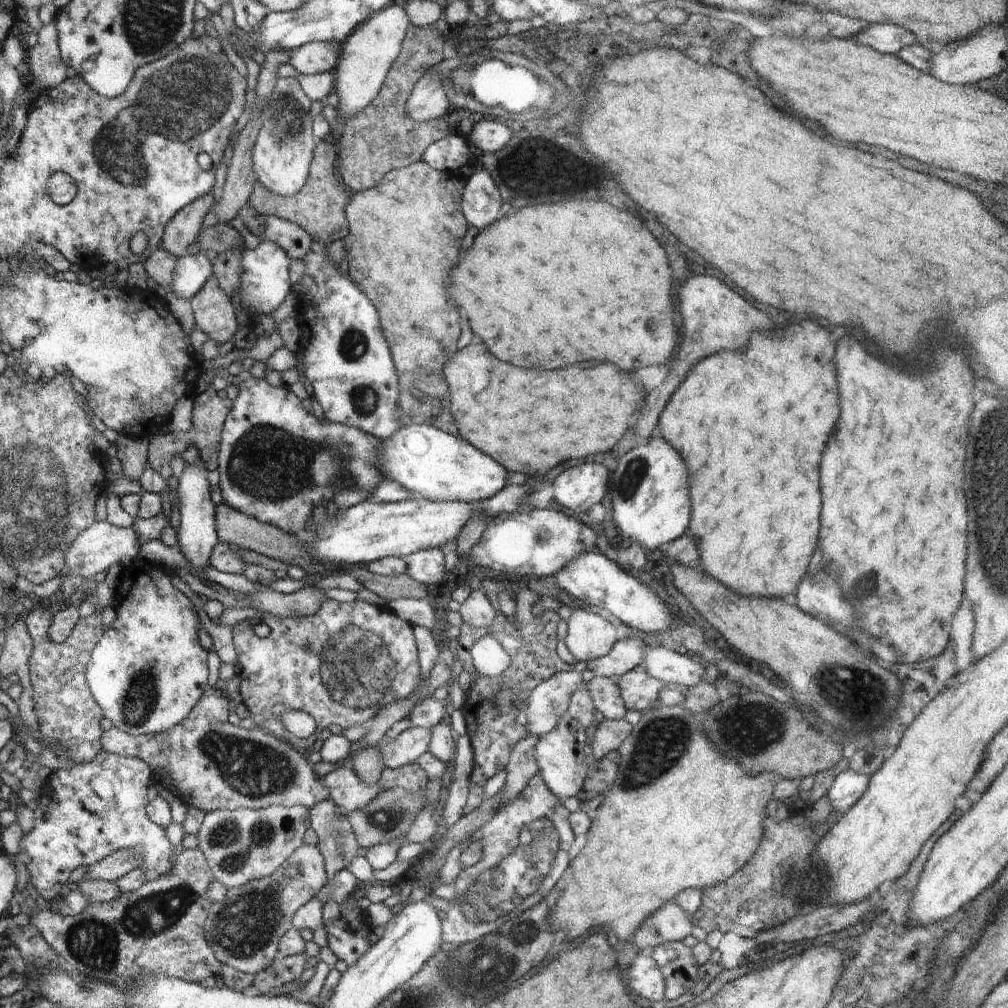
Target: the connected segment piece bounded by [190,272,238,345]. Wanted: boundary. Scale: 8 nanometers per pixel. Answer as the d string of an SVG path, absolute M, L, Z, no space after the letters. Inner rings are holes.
M216 272L208 282L190 298L194 311L196 326L201 328L209 338L215 340L218 345L226 342L236 330L238 322L234 316L234 307L228 300L228 294L224 294L218 286Z

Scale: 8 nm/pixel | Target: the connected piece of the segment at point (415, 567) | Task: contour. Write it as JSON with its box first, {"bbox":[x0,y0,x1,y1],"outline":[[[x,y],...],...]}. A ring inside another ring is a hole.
{"bbox":[403,549,446,584],"outline":[[[426,549],[418,551],[412,555],[405,556],[403,559],[407,564],[407,573],[422,584],[436,584],[440,582],[446,572],[444,567],[443,549]]]}

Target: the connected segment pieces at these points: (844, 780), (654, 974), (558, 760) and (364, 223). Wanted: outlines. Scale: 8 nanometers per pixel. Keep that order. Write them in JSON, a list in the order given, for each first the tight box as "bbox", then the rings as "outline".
[{"bbox":[826,766,873,814],"outline":[[[870,766],[860,772],[852,769],[838,772],[826,795],[832,810],[844,814],[853,804],[856,804],[868,788],[869,778],[873,769]]]},{"bbox":[628,952,665,1000],"outline":[[[639,952],[638,957],[634,960],[634,964],[628,970],[628,986],[636,992],[642,994],[648,1000],[663,1000],[665,999],[665,975],[658,968],[657,961],[653,958],[645,956]]]},{"bbox":[535,683,598,800],"outline":[[[584,683],[571,694],[568,708],[558,719],[557,727],[539,737],[536,743],[535,753],[540,774],[549,788],[562,797],[562,800],[582,796],[582,788],[586,788],[586,776],[590,777],[592,774],[586,769],[586,756],[590,756],[591,749],[594,748],[594,726],[598,724],[597,705]]]},{"bbox":[344,160,470,424],"outline":[[[423,160],[402,166],[386,174],[376,187],[354,193],[348,207],[349,234],[344,238],[348,274],[356,284],[370,292],[370,300],[378,304],[382,312],[382,328],[386,328],[386,340],[394,348],[393,361],[400,377],[400,406],[402,412],[416,418],[424,418],[429,424],[444,411],[442,400],[448,395],[449,385],[442,368],[446,356],[456,352],[456,338],[460,334],[458,310],[444,296],[444,284],[448,268],[456,266],[461,254],[462,239],[470,224],[462,214],[461,199],[464,178],[450,171],[433,169]]]}]

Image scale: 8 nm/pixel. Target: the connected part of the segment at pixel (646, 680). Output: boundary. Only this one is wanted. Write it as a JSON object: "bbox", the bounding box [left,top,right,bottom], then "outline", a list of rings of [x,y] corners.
{"bbox":[617,664,665,712],"outline":[[[642,664],[623,674],[617,683],[625,707],[642,712],[648,705],[657,704],[665,684],[650,675]]]}

